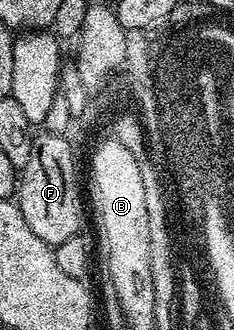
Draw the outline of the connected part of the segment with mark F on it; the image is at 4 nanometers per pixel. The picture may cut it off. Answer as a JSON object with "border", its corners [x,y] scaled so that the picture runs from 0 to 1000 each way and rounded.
{"border":[[[167,400],[145,421],[137,482],[85,515],[85,545],[68,561],[68,618],[81,639],[120,673],[120,688],[188,724],[188,736],[218,748],[274,736],[274,724],[338,715],[350,682],[350,621],[359,633],[359,585],[333,576],[333,524],[316,515],[316,464],[299,455],[286,418],[256,403]]]}

